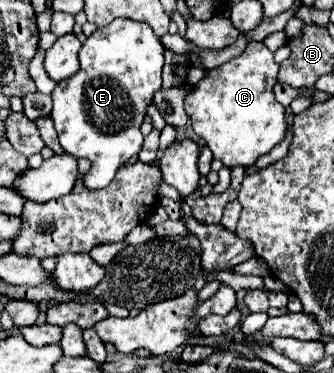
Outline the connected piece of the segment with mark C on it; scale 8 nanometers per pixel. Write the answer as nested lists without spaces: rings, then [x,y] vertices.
[[[249,42],[243,54],[225,62],[219,68],[205,72],[205,78],[193,86],[193,90],[185,96],[185,112],[189,114],[191,126],[195,134],[199,134],[205,144],[211,148],[213,156],[221,160],[225,166],[251,166],[259,156],[269,154],[273,146],[277,146],[287,132],[285,108],[275,100],[273,86],[277,84],[279,64],[273,60],[273,52],[263,42]]]

